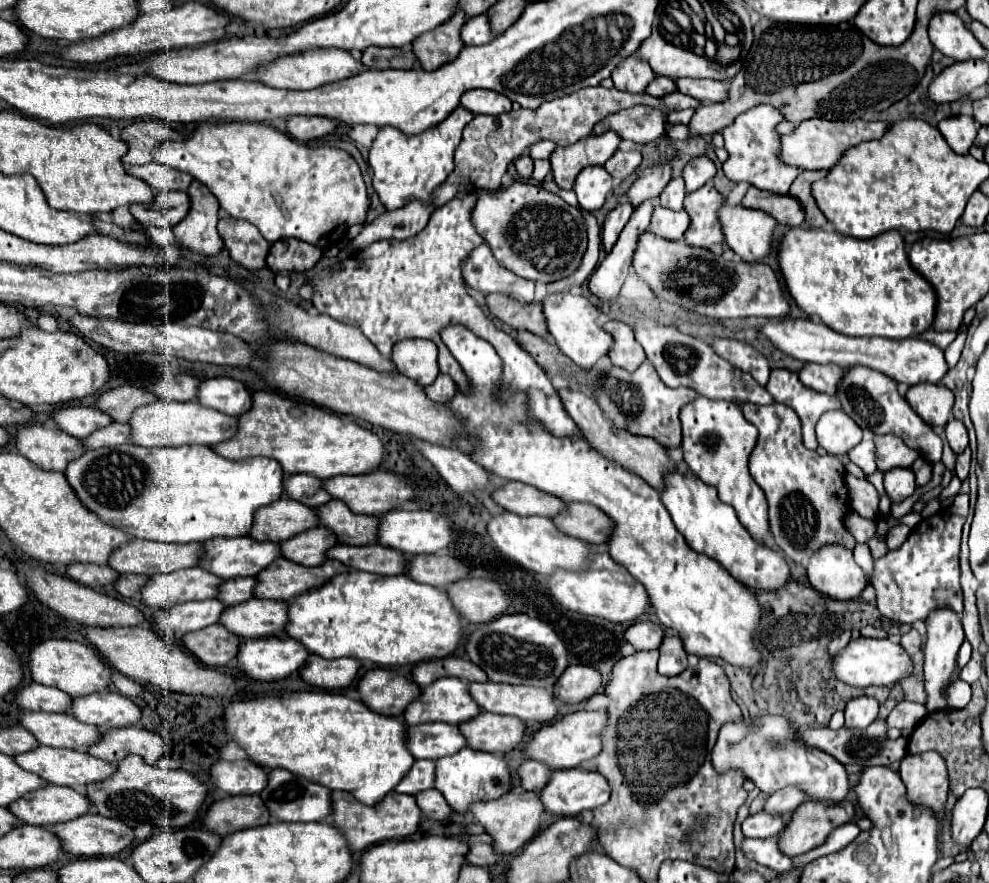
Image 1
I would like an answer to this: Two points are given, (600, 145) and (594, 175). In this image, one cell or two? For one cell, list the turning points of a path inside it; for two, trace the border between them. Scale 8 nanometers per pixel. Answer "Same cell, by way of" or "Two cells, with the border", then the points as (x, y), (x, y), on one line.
Two cells, with the border (572, 189), (575, 180), (577, 179), (577, 176), (581, 173), (581, 170), (583, 170), (583, 168), (588, 168), (589, 166), (604, 166)

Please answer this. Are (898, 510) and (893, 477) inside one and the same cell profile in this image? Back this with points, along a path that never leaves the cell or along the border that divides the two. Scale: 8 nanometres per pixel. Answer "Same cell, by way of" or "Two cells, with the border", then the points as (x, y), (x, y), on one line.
Two cells, with the border (892, 505), (903, 503), (909, 496), (912, 496), (916, 492), (916, 489), (919, 488)

